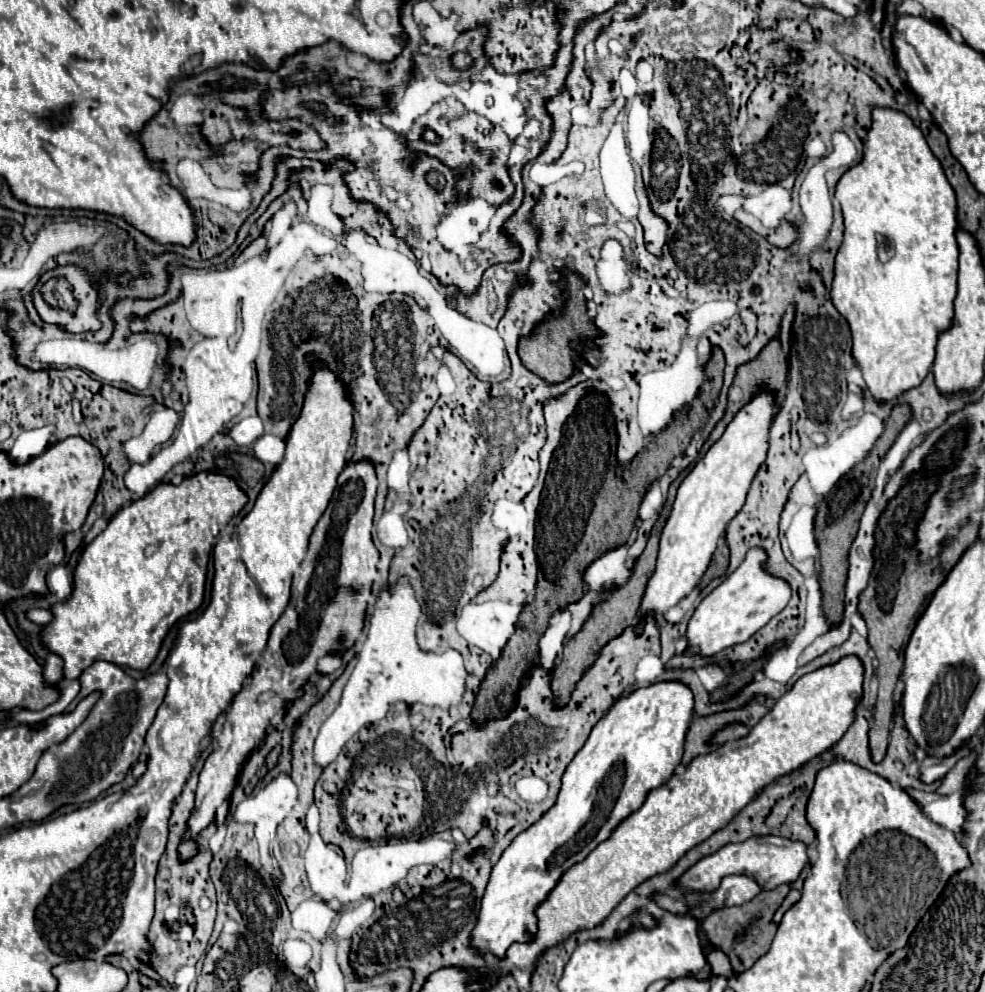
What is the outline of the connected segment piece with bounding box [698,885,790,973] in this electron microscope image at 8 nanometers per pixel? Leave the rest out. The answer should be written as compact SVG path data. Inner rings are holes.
M780 885L772 891L760 891L752 901L748 901L740 907L726 907L726 909L714 911L710 917L706 917L706 923L702 923L700 931L698 931L704 955L708 955L710 949L720 949L728 955L734 973L748 971L768 951L768 947L776 935L776 929L778 929L778 925L772 921L772 917L776 913L776 909L782 905L788 891L790 891L788 885Z

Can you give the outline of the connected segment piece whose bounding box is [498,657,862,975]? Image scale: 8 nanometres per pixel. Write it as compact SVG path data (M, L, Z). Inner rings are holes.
M844 657L836 665L828 665L818 671L806 673L794 683L794 687L788 693L784 693L772 705L772 709L750 729L746 737L728 741L706 755L698 755L686 765L684 771L682 769L676 771L664 785L648 791L644 805L638 811L630 813L612 831L612 837L608 837L608 841L600 843L582 863L576 863L572 869L568 869L568 873L564 873L556 889L536 909L538 915L536 939L530 943L514 943L506 953L506 959L498 959L498 973L504 975L516 969L530 967L538 961L538 957L548 947L562 943L574 931L600 925L636 885L644 883L654 875L666 873L676 865L676 861L686 851L690 851L692 847L708 839L718 829L726 827L756 797L756 793L762 787L766 787L780 775L792 773L794 769L802 767L806 761L818 757L820 753L830 749L836 741L840 741L840 737L854 721L854 709L860 697L862 697L862 663L858 657Z

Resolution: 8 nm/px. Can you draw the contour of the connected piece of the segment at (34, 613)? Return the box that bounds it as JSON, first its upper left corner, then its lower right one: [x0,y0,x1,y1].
[26,608,53,625]

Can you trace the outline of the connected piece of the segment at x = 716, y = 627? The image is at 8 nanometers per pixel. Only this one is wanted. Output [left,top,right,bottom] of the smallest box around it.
[684,549,792,657]

